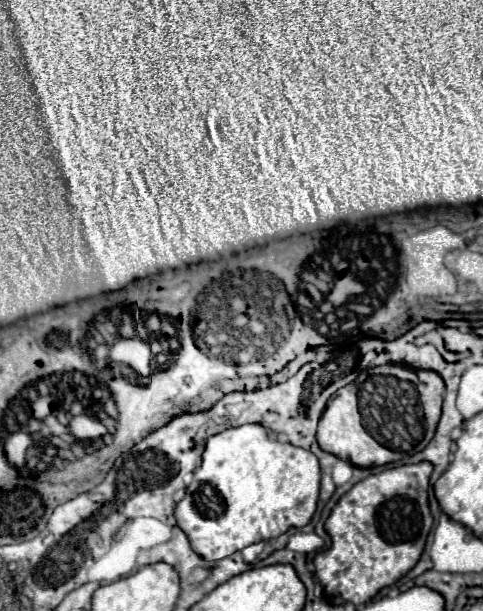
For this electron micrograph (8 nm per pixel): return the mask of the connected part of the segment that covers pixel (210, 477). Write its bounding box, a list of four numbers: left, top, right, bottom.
[176,425,320,561]

